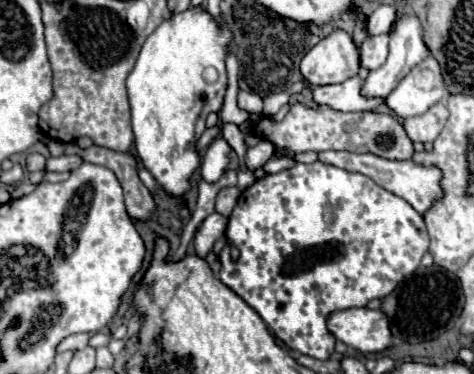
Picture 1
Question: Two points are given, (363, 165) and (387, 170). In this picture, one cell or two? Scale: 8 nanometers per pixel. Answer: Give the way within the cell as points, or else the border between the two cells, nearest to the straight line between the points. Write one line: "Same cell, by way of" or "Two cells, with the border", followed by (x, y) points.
Same cell, by way of (364, 168)

